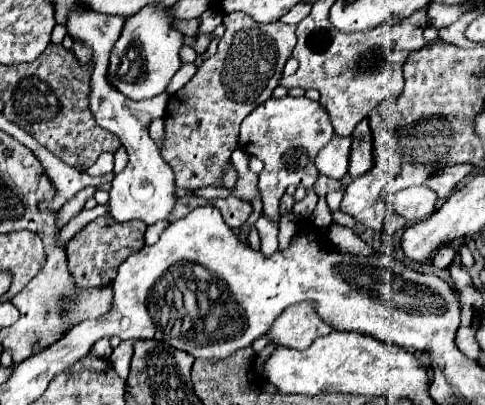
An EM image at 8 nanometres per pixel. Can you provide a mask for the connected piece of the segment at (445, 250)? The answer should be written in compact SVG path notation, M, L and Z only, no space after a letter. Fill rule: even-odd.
M442 246L440 250L436 250L436 254L432 256L432 264L436 268L448 268L448 264L454 260L456 256L456 250L450 248L450 246Z

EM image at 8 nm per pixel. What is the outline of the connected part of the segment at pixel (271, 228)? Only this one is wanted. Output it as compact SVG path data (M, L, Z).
M258 218L256 228L260 232L260 240L262 240L262 254L270 256L278 250L278 226L274 222L268 222L266 218Z

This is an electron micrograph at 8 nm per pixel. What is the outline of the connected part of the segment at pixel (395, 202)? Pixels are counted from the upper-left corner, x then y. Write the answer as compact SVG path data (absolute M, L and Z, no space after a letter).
M426 186L404 188L390 198L390 210L408 222L420 222L436 210L436 194Z

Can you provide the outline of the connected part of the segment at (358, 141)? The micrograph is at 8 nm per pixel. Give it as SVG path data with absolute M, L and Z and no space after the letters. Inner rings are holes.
M364 120L352 132L352 156L350 156L348 174L352 178L362 176L372 168L372 164L374 164L372 136L370 136L370 128L368 128L368 120Z

